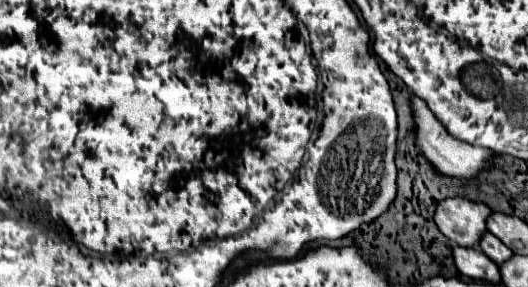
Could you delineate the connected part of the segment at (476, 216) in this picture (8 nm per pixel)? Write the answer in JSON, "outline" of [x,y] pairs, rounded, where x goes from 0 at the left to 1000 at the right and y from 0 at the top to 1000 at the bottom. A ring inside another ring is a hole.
{"outline":[[[852,686],[830,707],[822,735],[822,777],[852,840],[875,861],[898,861],[920,805],[924,749],[928,728],[917,707]]]}

